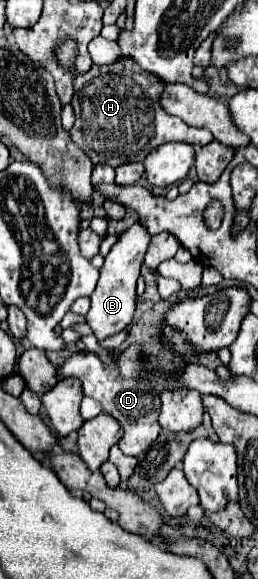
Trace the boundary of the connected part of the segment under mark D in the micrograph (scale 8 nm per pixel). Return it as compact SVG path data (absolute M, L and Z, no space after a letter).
M74 354L64 362L60 368L60 374L64 376L76 376L82 380L84 394L98 400L106 414L116 418L120 426L124 428L124 436L118 442L120 450L126 456L140 456L144 450L158 438L160 424L158 424L158 410L160 410L160 398L150 392L148 384L144 380L130 380L122 378L118 374L116 364L104 364L96 354Z

